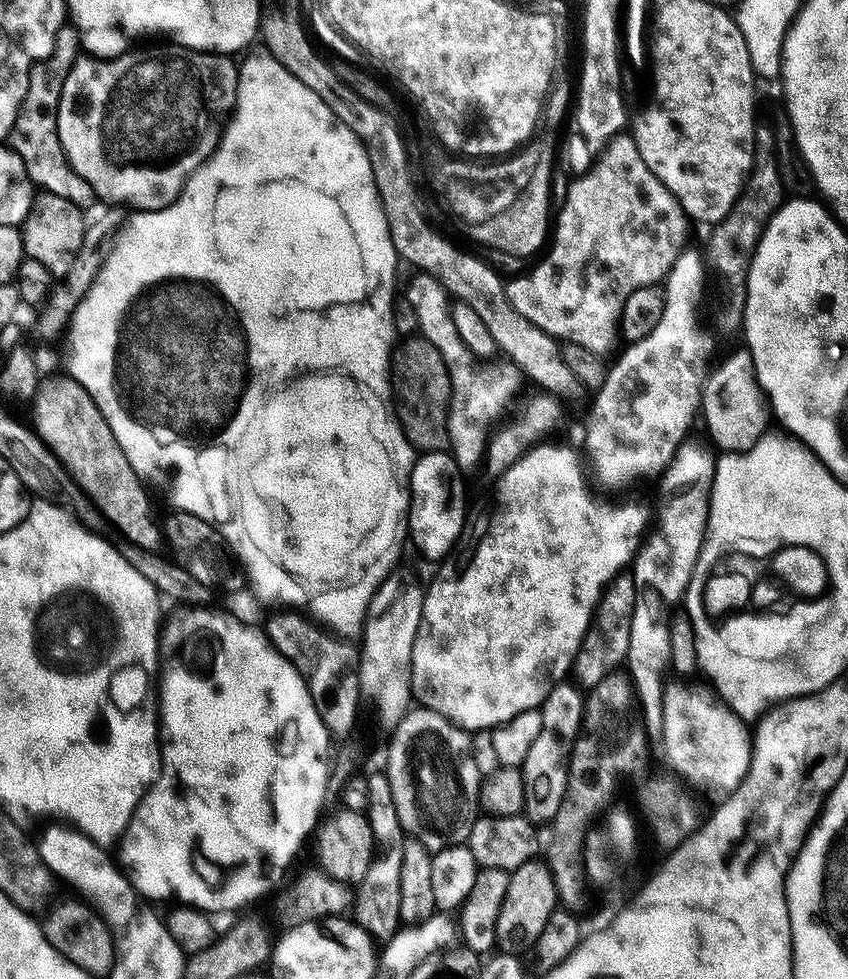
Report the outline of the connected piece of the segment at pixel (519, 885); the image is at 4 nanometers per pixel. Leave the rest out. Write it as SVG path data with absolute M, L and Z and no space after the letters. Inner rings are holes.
M533 858L518 866L510 873L506 898L502 902L502 910L498 916L496 939L499 947L512 954L520 954L523 948L535 949L538 934L546 926L546 918L557 911L558 897L556 883L552 871L543 859Z

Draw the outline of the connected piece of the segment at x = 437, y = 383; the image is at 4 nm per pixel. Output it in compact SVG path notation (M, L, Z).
M417 334L405 339L395 349L390 361L390 396L396 399L394 415L400 421L413 449L425 452L447 452L450 448L448 411L452 405L452 379L438 346Z

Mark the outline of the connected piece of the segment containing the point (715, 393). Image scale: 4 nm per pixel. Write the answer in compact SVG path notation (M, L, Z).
M740 350L733 356L726 357L720 365L718 364L707 373L704 391L700 394L702 420L704 416L708 436L720 447L721 453L745 452L769 431L770 408L756 380L752 355L746 350Z

